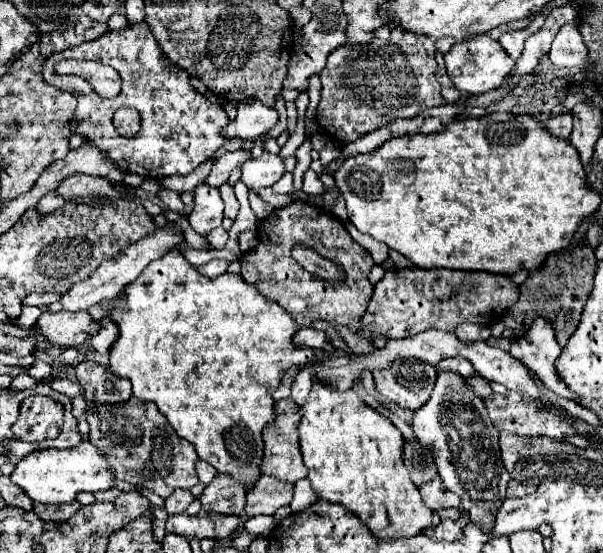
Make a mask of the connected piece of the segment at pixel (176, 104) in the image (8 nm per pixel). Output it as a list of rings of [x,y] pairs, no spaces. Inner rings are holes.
[[[146,22],[128,24],[122,30],[108,30],[96,40],[52,54],[42,66],[42,78],[46,84],[78,98],[76,112],[68,124],[70,132],[96,146],[122,172],[134,172],[142,178],[148,176],[156,180],[170,174],[190,174],[190,170],[210,160],[226,142],[218,134],[218,130],[222,130],[222,126],[228,122],[224,108],[196,92],[190,86],[190,74],[186,70],[170,66]],[[62,58],[96,60],[114,66],[122,80],[120,94],[114,100],[106,100],[92,88],[88,80],[80,76],[56,76],[54,64],[58,64]],[[122,106],[132,106],[142,116],[142,128],[132,138],[120,136],[112,126],[112,114]]]

